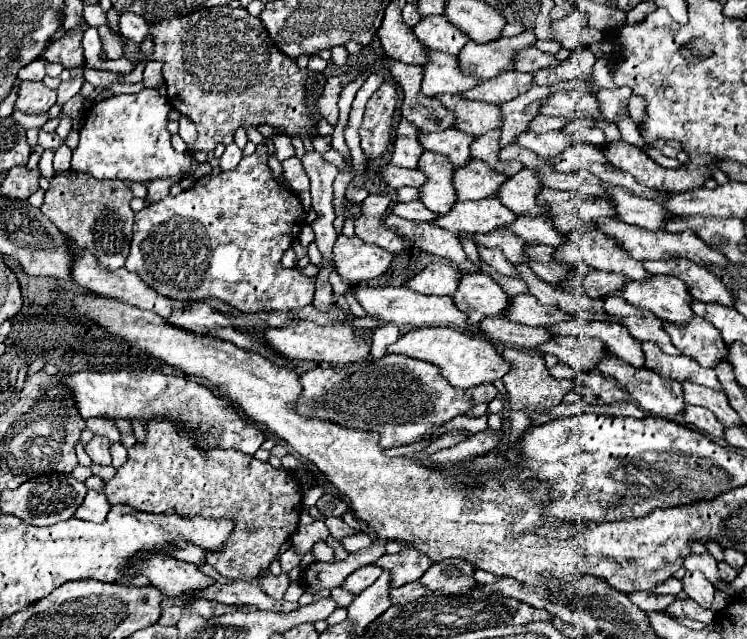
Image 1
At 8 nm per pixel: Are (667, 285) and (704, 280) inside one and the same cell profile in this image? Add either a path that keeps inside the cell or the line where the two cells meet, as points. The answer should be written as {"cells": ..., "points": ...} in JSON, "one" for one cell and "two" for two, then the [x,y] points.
{"cells":"two","points":[[650,275],[662,274],[676,276],[677,278],[680,278],[681,280],[683,280],[685,284],[687,284],[688,291],[694,296],[694,299]]}

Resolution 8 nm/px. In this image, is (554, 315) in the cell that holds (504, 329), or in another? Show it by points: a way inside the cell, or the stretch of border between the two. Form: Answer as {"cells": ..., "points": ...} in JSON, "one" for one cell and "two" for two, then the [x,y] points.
{"cells":"two","points":[[506,317],[509,320],[512,320],[513,322],[518,322],[519,324],[526,324],[527,326],[548,327]]}

